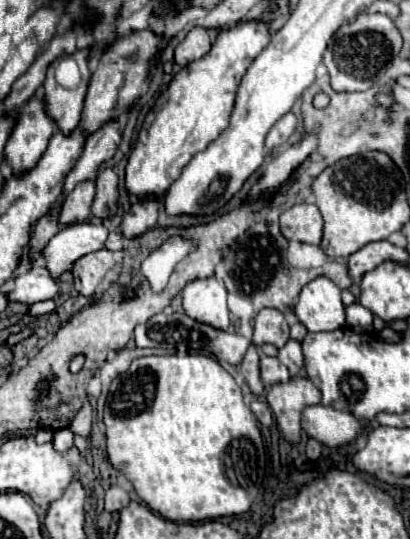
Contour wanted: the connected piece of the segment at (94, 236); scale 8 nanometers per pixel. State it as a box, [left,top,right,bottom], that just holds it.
[43,224,107,280]

